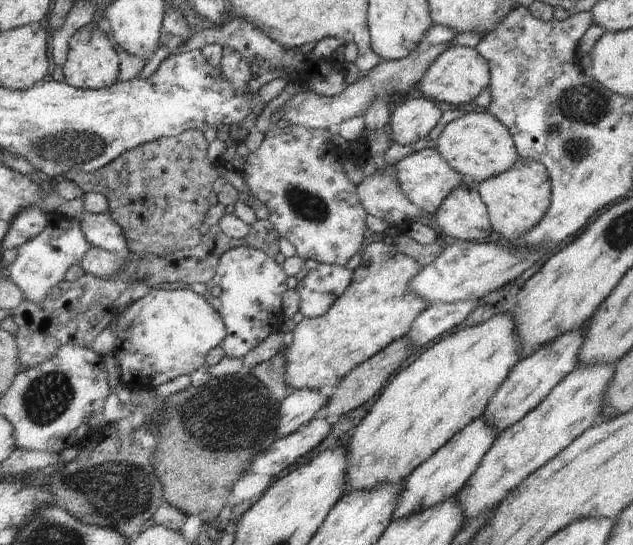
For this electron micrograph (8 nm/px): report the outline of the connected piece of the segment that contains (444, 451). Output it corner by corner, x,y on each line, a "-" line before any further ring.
483,417
459,432
444,448
441,448
421,467
418,467
413,475
404,482
404,491
401,492
394,520
405,519
456,496
480,468
485,456
492,451
499,435
500,432
497,431
497,428

